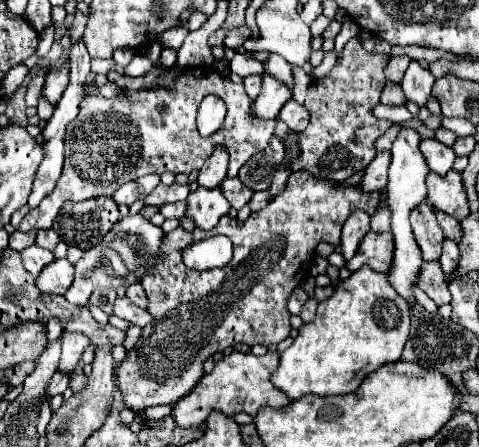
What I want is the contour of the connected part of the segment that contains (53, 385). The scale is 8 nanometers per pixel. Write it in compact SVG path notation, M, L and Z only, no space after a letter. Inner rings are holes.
M55 372L55 374L51 376L47 388L45 388L45 396L47 396L47 398L53 398L53 396L57 396L57 394L63 394L65 388L67 388L67 384L69 384L69 376L63 376L63 374Z

